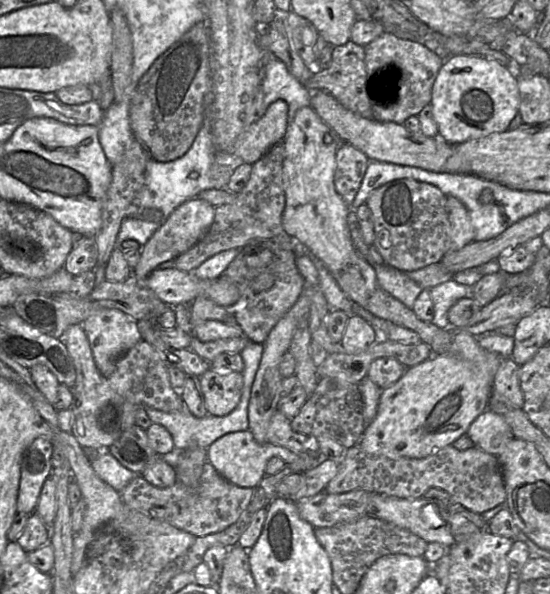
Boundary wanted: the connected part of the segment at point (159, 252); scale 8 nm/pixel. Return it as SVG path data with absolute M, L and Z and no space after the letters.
M198 197L187 200L177 207L165 223L150 237L141 248L140 259L131 274L146 278L153 270L166 261L175 259L193 247L206 233L214 220L215 207Z

